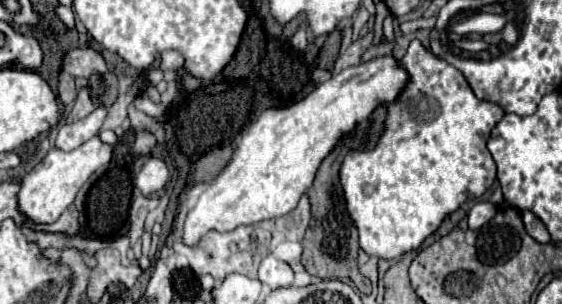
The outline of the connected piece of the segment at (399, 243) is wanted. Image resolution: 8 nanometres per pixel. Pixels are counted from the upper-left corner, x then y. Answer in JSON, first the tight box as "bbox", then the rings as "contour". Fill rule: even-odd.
{"bbox":[339,39,505,259],"contour":[[[417,39],[411,41],[399,65],[407,71],[409,81],[399,97],[385,105],[387,119],[375,147],[351,149],[339,169],[345,207],[359,231],[359,247],[377,259],[399,259],[417,249],[449,213],[457,211],[467,199],[479,199],[493,185],[497,167],[487,149],[487,139],[505,115],[499,105],[477,99],[465,77],[453,65],[427,51]]]}

